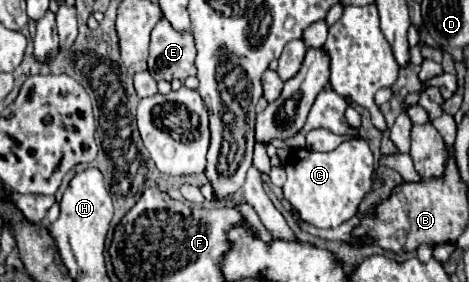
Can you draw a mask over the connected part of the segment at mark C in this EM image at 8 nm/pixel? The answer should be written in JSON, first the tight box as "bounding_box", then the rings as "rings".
{"bounding_box":[282,138,374,228],"rings":[[[362,138],[344,140],[332,152],[292,150],[286,162],[286,174],[288,180],[282,186],[284,198],[294,206],[300,218],[316,228],[336,228],[358,212],[362,198],[372,190],[374,156]]]}

